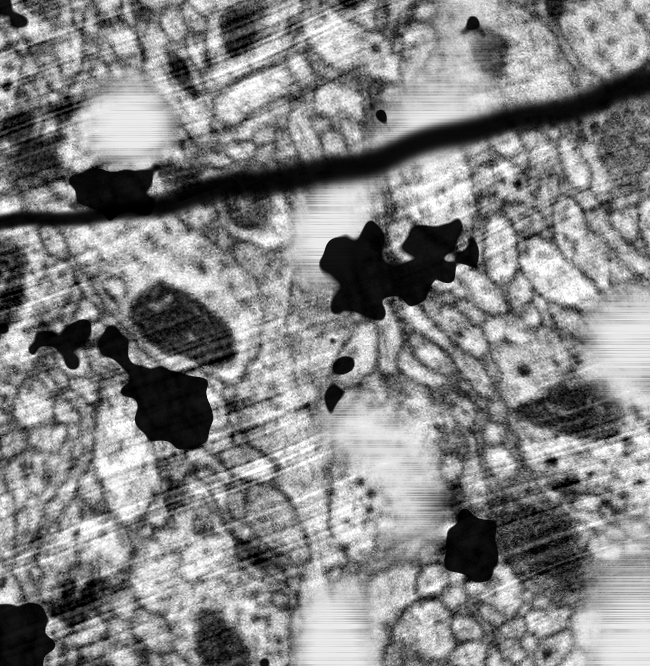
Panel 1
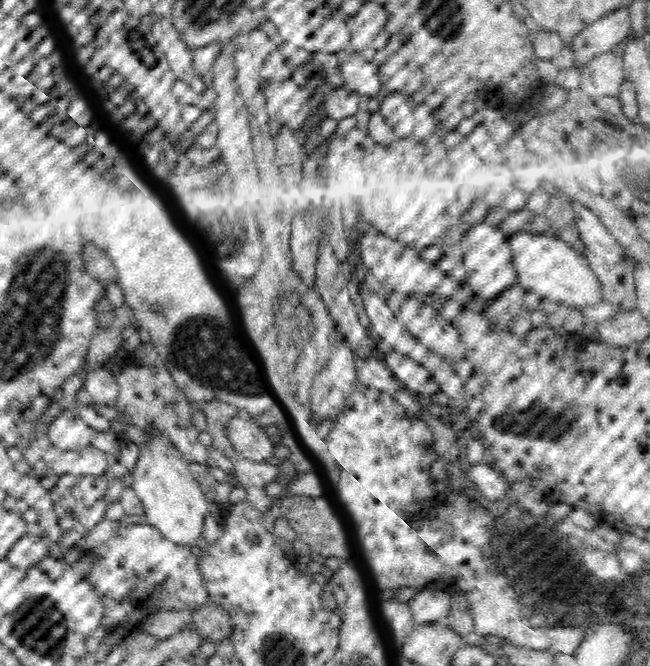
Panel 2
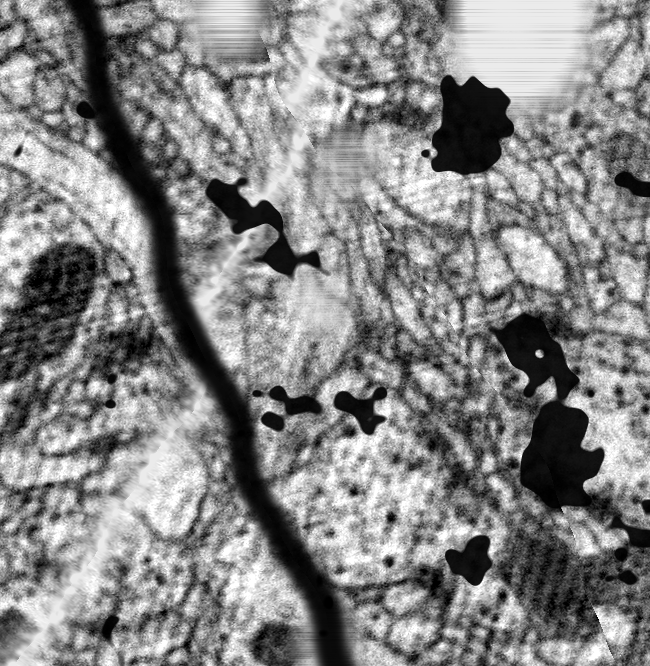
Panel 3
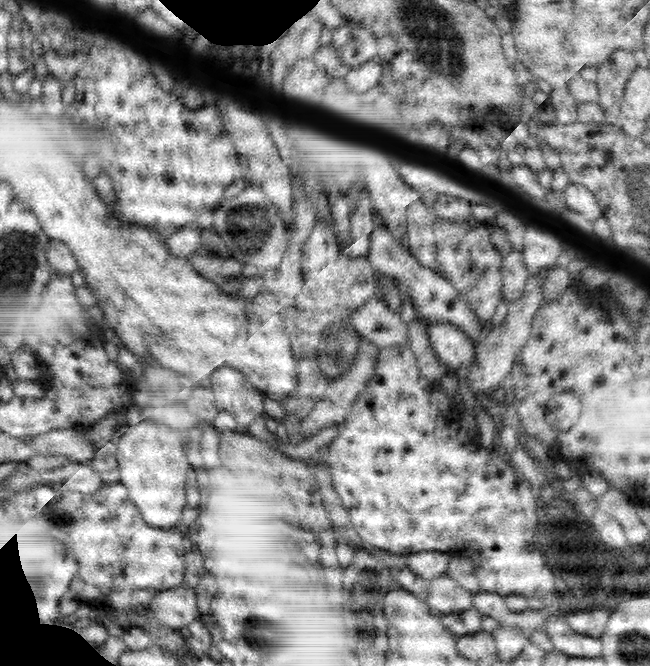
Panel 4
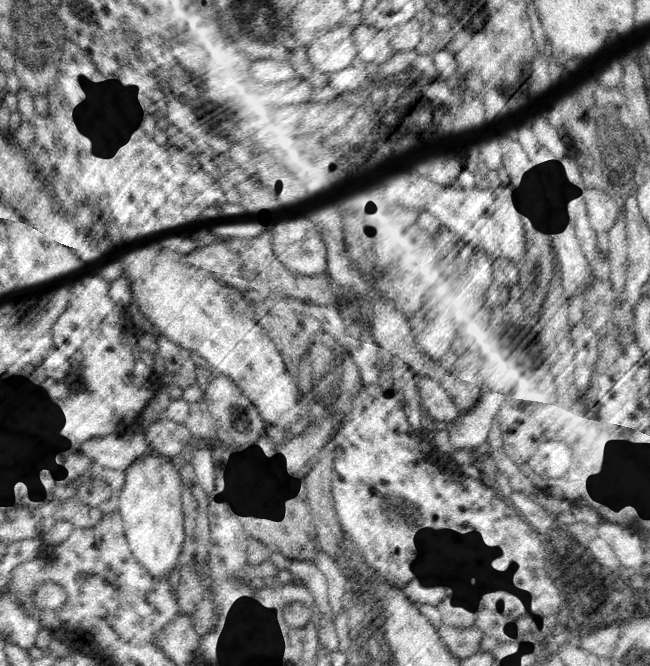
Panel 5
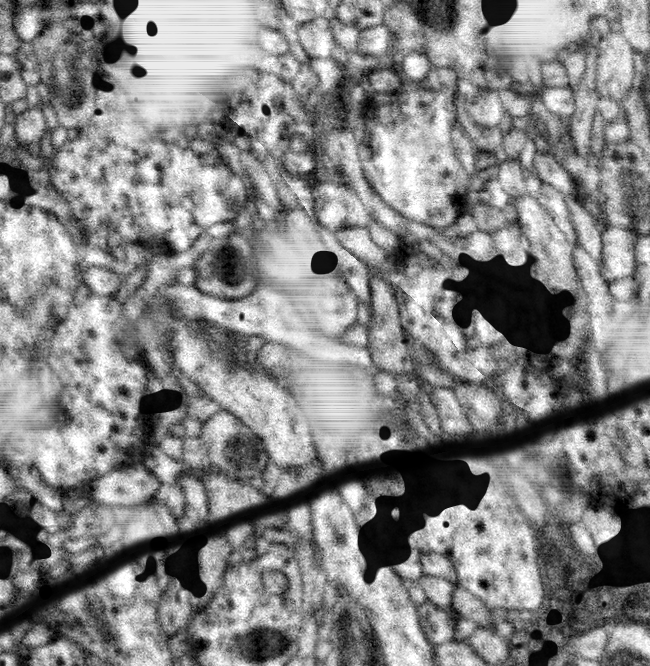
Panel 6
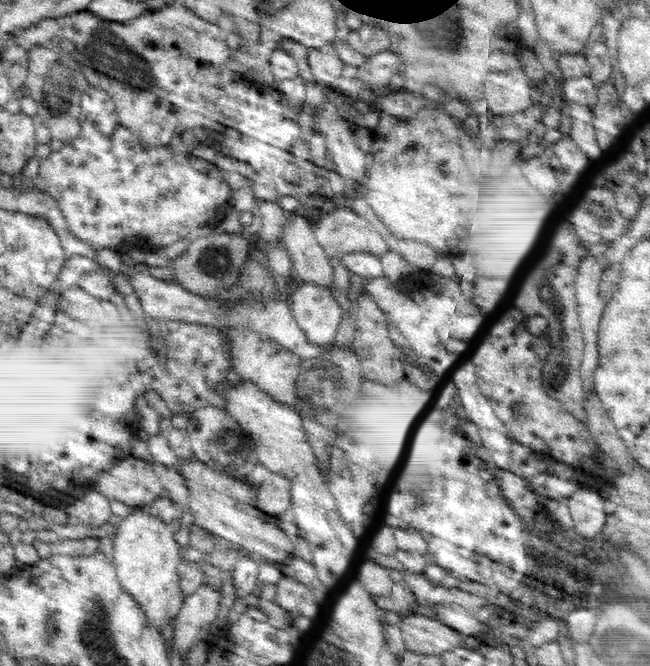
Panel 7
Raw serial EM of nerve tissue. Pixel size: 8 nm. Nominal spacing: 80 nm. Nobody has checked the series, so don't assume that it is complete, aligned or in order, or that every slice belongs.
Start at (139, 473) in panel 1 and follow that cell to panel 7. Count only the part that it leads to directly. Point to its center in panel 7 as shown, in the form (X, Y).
(146, 557)

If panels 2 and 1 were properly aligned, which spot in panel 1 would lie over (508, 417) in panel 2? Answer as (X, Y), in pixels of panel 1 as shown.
(528, 407)

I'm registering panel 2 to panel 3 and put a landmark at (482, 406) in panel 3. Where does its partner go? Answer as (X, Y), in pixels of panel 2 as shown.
(464, 402)

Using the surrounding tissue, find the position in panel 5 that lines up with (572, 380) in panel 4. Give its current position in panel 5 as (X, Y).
(561, 433)

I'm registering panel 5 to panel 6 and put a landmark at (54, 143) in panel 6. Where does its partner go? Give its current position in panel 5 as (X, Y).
(18, 118)

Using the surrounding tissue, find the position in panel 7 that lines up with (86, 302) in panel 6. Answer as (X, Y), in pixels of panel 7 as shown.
(75, 305)

